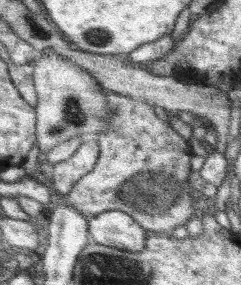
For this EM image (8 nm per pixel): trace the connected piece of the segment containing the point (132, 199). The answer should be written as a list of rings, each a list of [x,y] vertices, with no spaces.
[[[103,86],[101,91],[107,99],[106,118],[109,128],[96,138],[100,149],[97,165],[77,182],[71,192],[57,197],[56,201],[89,216],[120,210],[132,216],[148,234],[170,234],[176,226],[185,225],[191,216],[194,216],[198,198],[193,198],[193,190],[189,186],[191,158],[194,157],[192,147],[169,124],[157,117],[151,105],[116,94]]]

